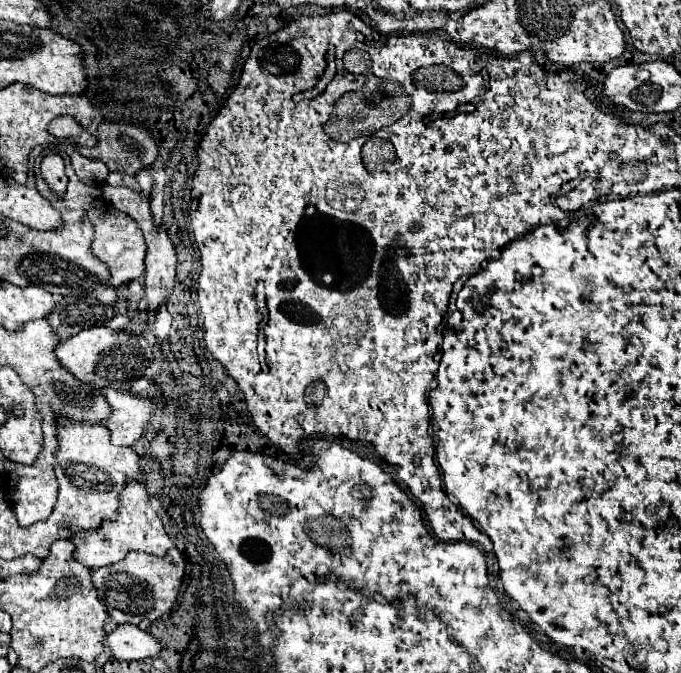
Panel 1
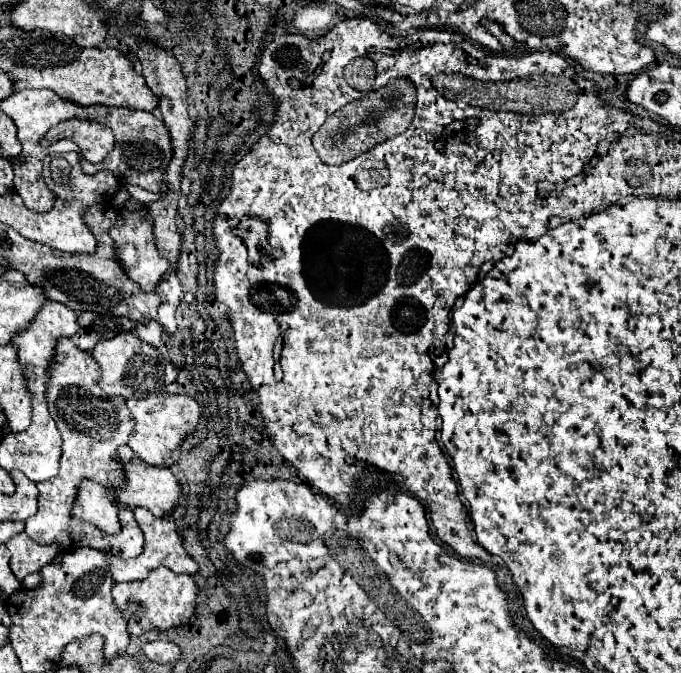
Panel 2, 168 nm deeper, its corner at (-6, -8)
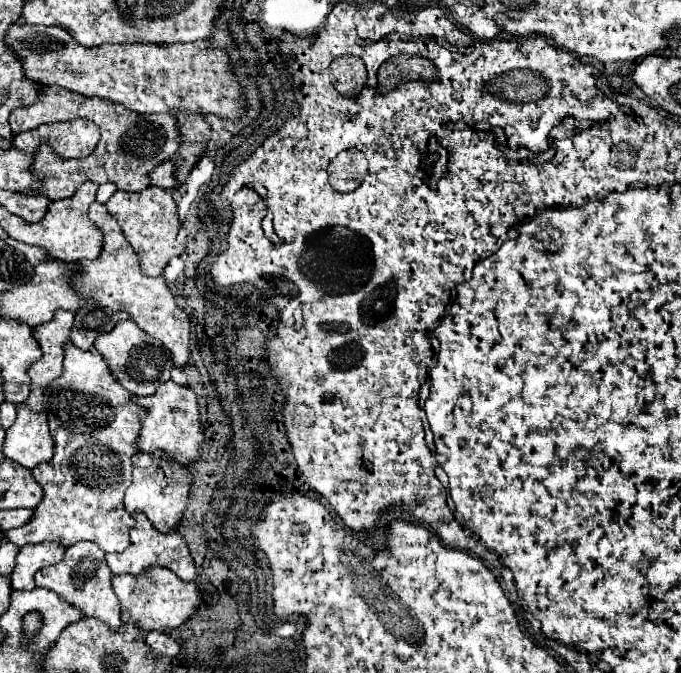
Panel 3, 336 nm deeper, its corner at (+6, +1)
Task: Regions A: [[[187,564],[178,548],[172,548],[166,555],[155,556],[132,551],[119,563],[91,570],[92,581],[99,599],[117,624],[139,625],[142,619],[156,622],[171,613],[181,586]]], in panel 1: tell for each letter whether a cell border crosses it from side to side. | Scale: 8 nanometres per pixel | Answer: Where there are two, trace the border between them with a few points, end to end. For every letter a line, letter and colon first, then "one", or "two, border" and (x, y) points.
A: one

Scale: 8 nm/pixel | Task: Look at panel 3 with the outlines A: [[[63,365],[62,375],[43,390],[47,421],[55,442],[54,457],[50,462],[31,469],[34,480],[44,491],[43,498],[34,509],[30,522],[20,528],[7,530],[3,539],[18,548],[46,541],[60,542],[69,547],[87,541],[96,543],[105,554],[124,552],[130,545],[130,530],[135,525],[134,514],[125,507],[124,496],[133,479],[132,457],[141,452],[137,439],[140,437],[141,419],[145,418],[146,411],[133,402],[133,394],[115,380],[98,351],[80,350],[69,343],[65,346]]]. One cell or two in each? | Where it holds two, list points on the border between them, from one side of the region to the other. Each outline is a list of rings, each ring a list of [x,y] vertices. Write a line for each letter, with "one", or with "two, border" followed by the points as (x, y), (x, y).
A: one

